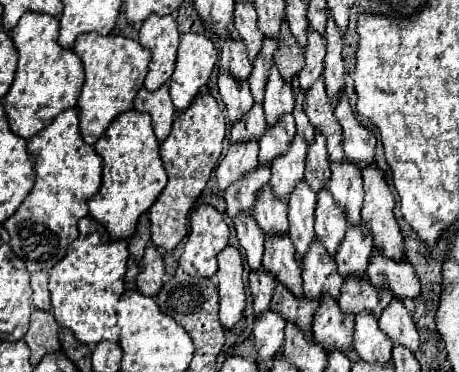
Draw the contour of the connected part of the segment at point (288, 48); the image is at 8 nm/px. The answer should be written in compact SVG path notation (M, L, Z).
M283 22L283 26L281 26L281 36L279 36L277 44L279 44L279 48L275 52L275 66L279 68L285 82L291 82L293 76L297 76L303 70L305 58L303 58L303 50L299 48L297 40L291 34L287 22Z

